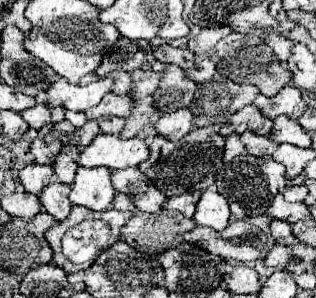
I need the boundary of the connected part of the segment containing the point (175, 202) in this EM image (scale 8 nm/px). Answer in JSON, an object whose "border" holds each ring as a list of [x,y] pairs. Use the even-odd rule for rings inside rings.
{"border":[[[189,191],[189,193],[183,193],[183,195],[177,195],[177,197],[169,197],[165,203],[163,203],[163,209],[175,209],[179,213],[183,213],[185,217],[193,217],[195,213],[195,205],[199,201],[199,191]]]}

